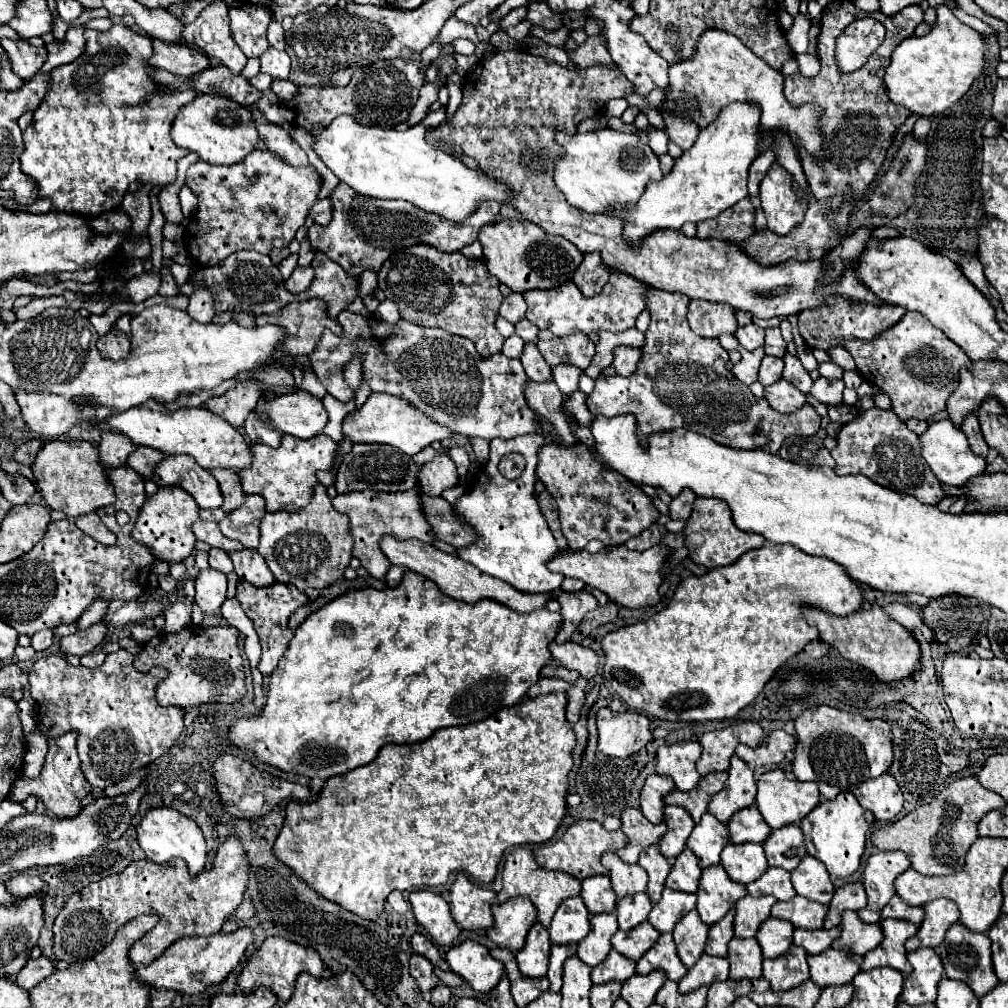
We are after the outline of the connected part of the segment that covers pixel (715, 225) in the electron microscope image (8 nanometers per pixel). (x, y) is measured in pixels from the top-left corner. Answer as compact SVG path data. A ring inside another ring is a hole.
M748 197L726 209L718 219L698 223L696 233L698 239L720 239L732 243L744 243L750 235L754 235L754 207Z

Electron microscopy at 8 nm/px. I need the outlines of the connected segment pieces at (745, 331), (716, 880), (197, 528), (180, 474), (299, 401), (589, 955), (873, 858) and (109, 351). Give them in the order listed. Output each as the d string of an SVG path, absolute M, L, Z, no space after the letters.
M750 323L750 325L746 325L746 327L738 327L736 339L738 339L738 343L740 343L746 351L754 351L754 349L758 349L758 347L764 345L764 329L756 327L754 323Z
M722 865L704 869L698 885L698 915L706 925L714 925L728 909L746 895L746 887L728 879Z
M198 519L198 521L192 525L192 529L194 529L196 539L208 543L210 547L224 549L226 553L230 553L230 551L240 551L240 549L242 549L242 543L224 537L222 531L218 529L218 523L214 523L214 521L202 521L202 519Z
M170 455L154 469L154 481L158 485L180 485L186 489L200 509L222 507L224 497L220 493L218 481L210 471L198 467L190 455Z
M306 391L274 395L272 399L262 395L256 405L256 415L262 423L298 439L310 439L322 433L328 421L322 401Z
M598 913L590 917L590 933L578 943L578 959L582 959L586 965L596 967L602 963L612 949L610 937L618 931L616 915L612 913Z
M878 851L866 859L864 889L868 905L858 911L864 923L878 923L882 907L890 901L894 891L894 879L910 867L906 853L902 851Z
M108 331L104 337L100 337L98 349L110 359L122 359L122 355L128 355L130 351L130 339L118 331Z

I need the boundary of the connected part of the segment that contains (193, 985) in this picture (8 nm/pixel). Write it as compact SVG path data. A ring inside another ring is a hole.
M242 927L232 933L214 933L210 937L184 937L178 943L170 945L166 953L162 953L154 963L140 967L136 975L142 983L154 989L174 989L182 993L200 993L210 983L220 983L228 977L228 973L240 965L240 959L246 953L246 947L252 943L254 933L250 927Z

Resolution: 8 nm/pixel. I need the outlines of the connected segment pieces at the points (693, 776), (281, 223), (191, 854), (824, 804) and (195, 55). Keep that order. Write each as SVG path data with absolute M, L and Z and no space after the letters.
M682 741L674 745L664 745L656 751L656 773L670 777L678 791L696 787L700 775L696 771L696 761L702 755L702 745L698 741Z
M254 151L242 163L236 163L230 167L210 165L210 163L204 163L202 159L196 161L194 165L190 165L186 173L186 185L198 197L196 217L194 221L188 223L186 235L184 235L186 251L190 251L190 255L204 267L212 267L240 249L254 249L258 253L268 255L270 249L274 247L288 247L298 227L304 225L310 207L316 203L322 181L324 179L316 167L312 165L292 167L270 151Z
M168 807L150 809L138 823L136 833L138 833L138 843L142 851L146 853L146 859L164 863L164 861L170 861L172 857L182 857L190 869L190 875L198 875L204 869L204 863L206 863L204 835L192 819L178 813L176 809L168 809Z
M850 791L838 793L836 799L822 799L804 819L802 833L808 855L820 859L832 877L848 877L860 867L866 833L874 823L874 815L866 811Z
M154 39L154 55L150 57L150 63L154 63L158 69L166 69L174 75L196 75L198 71L204 71L210 67L210 59L206 53L200 53L186 45L168 45L158 39Z

